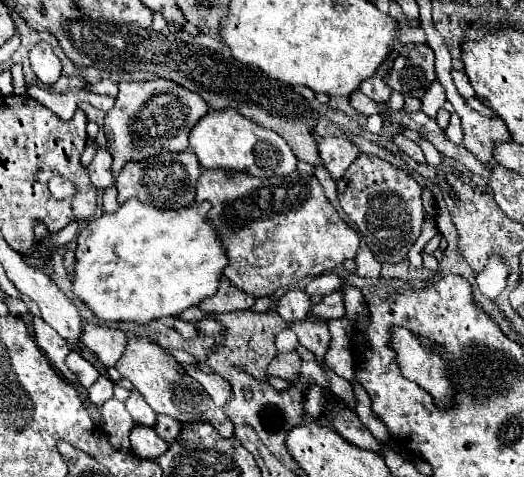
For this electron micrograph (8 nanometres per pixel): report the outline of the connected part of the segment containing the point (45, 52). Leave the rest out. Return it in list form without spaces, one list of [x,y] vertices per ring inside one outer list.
[[[39,42],[31,52],[29,52],[29,60],[31,60],[31,68],[35,72],[35,76],[39,78],[39,82],[47,84],[55,84],[61,76],[61,62],[55,56],[53,48],[49,42]]]

